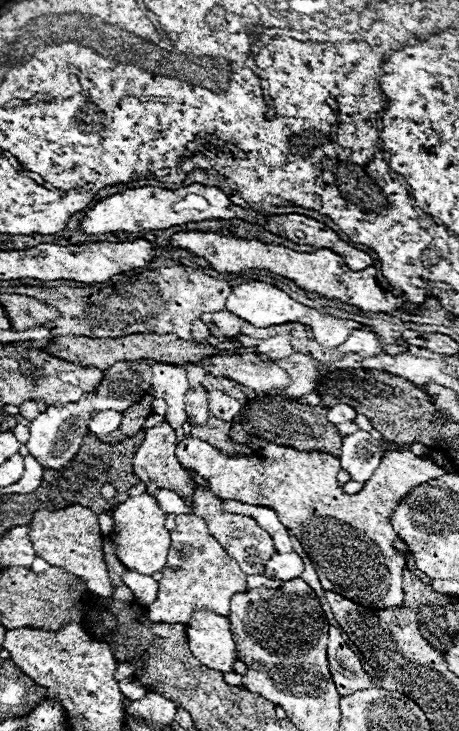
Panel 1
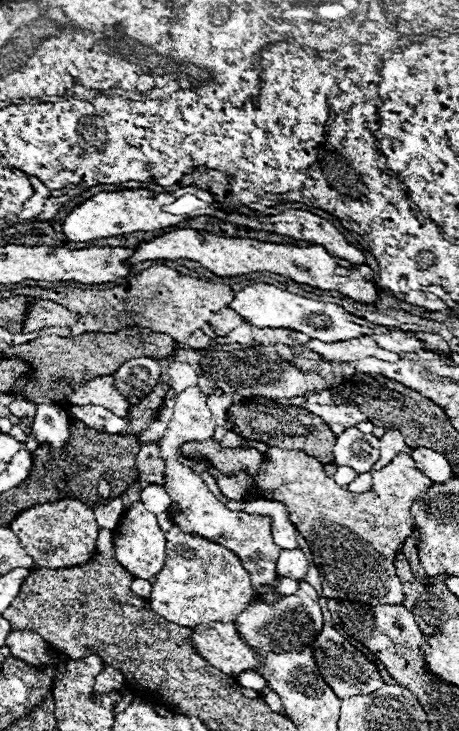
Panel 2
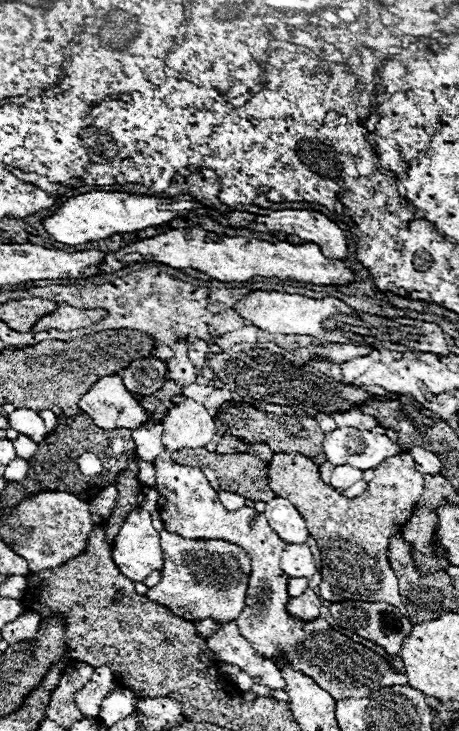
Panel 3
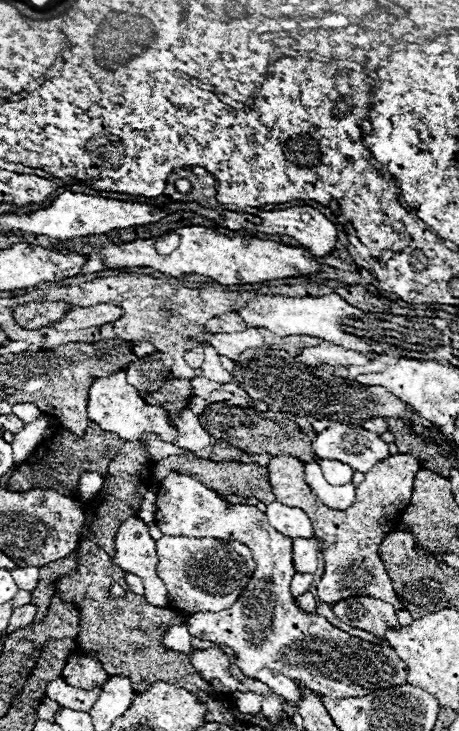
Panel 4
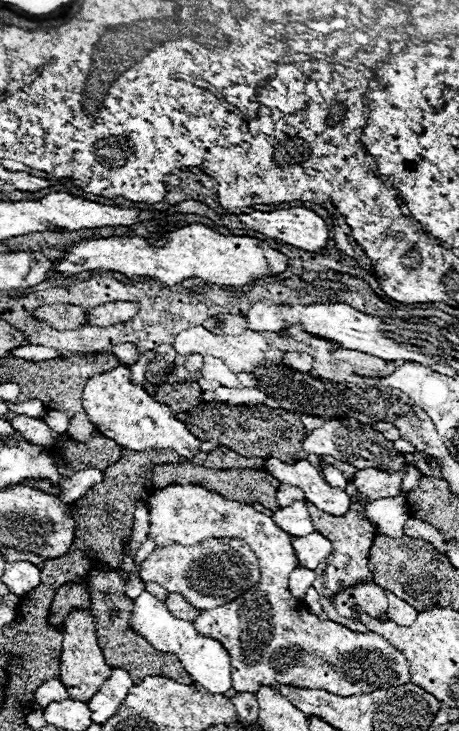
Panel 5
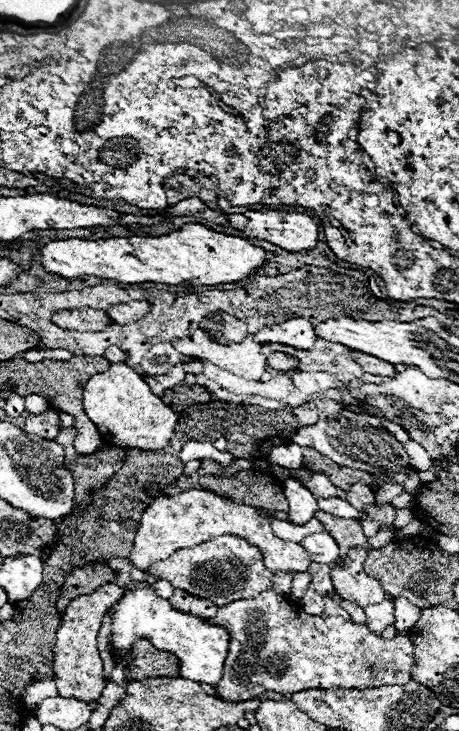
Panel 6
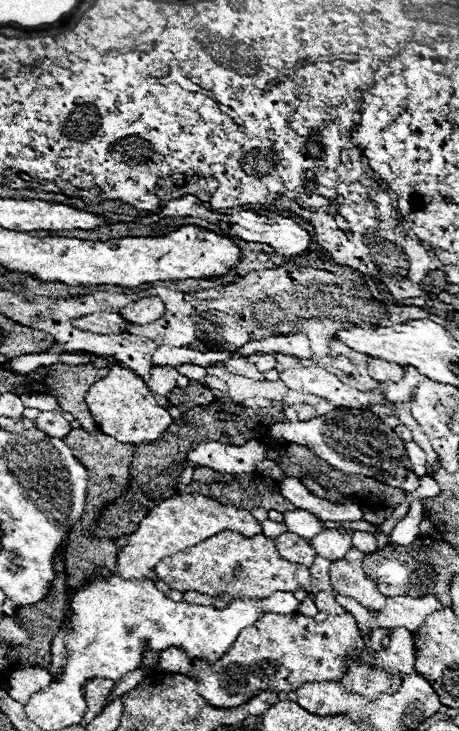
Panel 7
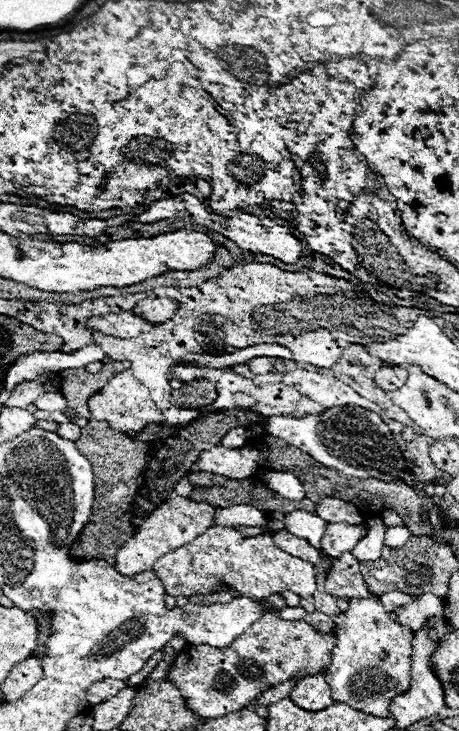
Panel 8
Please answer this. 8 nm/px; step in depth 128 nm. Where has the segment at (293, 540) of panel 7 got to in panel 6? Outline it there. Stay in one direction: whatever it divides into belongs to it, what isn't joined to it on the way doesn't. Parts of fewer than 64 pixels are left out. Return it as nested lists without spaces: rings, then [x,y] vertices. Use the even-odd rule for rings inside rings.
[[[188,490],[178,496],[160,496],[156,498],[148,510],[142,514],[138,534],[134,536],[134,546],[128,556],[134,568],[146,572],[148,566],[156,560],[164,560],[172,556],[180,548],[192,548],[200,542],[212,540],[222,534],[236,534],[240,538],[246,538],[252,542],[252,546],[258,546],[262,552],[264,564],[270,570],[292,570],[292,572],[306,572],[312,564],[306,550],[296,542],[286,542],[272,534],[270,520],[260,516],[256,508],[230,502],[228,498],[222,498],[214,492],[206,490]]]

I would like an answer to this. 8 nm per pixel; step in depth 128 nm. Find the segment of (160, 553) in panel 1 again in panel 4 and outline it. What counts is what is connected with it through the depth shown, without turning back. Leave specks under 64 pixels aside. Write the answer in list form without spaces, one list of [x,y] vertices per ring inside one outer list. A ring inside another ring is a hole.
[[[132,516],[118,528],[114,562],[126,574],[142,578],[144,598],[152,606],[168,608],[166,586],[156,572],[156,542],[150,538],[148,526],[140,518]]]

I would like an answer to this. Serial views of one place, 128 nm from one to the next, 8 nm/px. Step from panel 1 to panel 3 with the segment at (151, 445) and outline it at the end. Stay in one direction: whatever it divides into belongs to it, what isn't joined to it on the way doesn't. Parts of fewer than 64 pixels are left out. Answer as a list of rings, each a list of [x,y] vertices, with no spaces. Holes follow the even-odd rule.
[[[140,460],[138,462],[138,478],[140,478],[142,486],[154,486],[154,482],[156,482],[154,466],[150,462],[146,462],[146,460]]]

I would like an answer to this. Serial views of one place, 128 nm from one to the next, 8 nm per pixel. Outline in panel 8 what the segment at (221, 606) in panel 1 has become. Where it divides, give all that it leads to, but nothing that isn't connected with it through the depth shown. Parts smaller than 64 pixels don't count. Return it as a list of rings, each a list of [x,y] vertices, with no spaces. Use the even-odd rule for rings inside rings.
[[[214,526],[208,528],[200,538],[160,556],[154,564],[156,576],[162,580],[170,596],[202,596],[226,590],[232,596],[246,598],[268,598],[282,590],[292,590],[300,598],[312,596],[316,590],[316,568],[302,558],[280,550],[272,536],[260,534],[244,538],[232,528]]]

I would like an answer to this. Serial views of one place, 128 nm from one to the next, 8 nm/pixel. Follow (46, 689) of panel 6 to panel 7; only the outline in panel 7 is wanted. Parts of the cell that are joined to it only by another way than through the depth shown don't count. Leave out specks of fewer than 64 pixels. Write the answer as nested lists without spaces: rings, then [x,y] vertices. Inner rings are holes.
[[[40,666],[16,668],[8,676],[8,694],[10,694],[10,698],[16,698],[16,702],[24,704],[24,702],[28,702],[32,692],[38,692],[40,688],[48,686],[50,680],[52,680],[50,672]]]

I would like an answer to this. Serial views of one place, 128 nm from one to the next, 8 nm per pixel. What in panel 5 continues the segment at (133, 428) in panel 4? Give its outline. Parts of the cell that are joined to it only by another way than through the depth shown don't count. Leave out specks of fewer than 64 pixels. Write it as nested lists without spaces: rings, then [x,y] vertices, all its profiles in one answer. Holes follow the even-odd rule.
[[[118,364],[114,370],[92,376],[82,392],[82,402],[84,402],[84,412],[88,420],[96,426],[96,430],[120,444],[122,448],[128,450],[162,450],[162,448],[172,448],[176,450],[182,458],[192,460],[198,454],[198,448],[202,446],[200,440],[196,440],[186,426],[172,414],[172,410],[164,404],[160,404],[152,394],[144,390],[142,384],[132,382],[132,372],[128,366]]]

